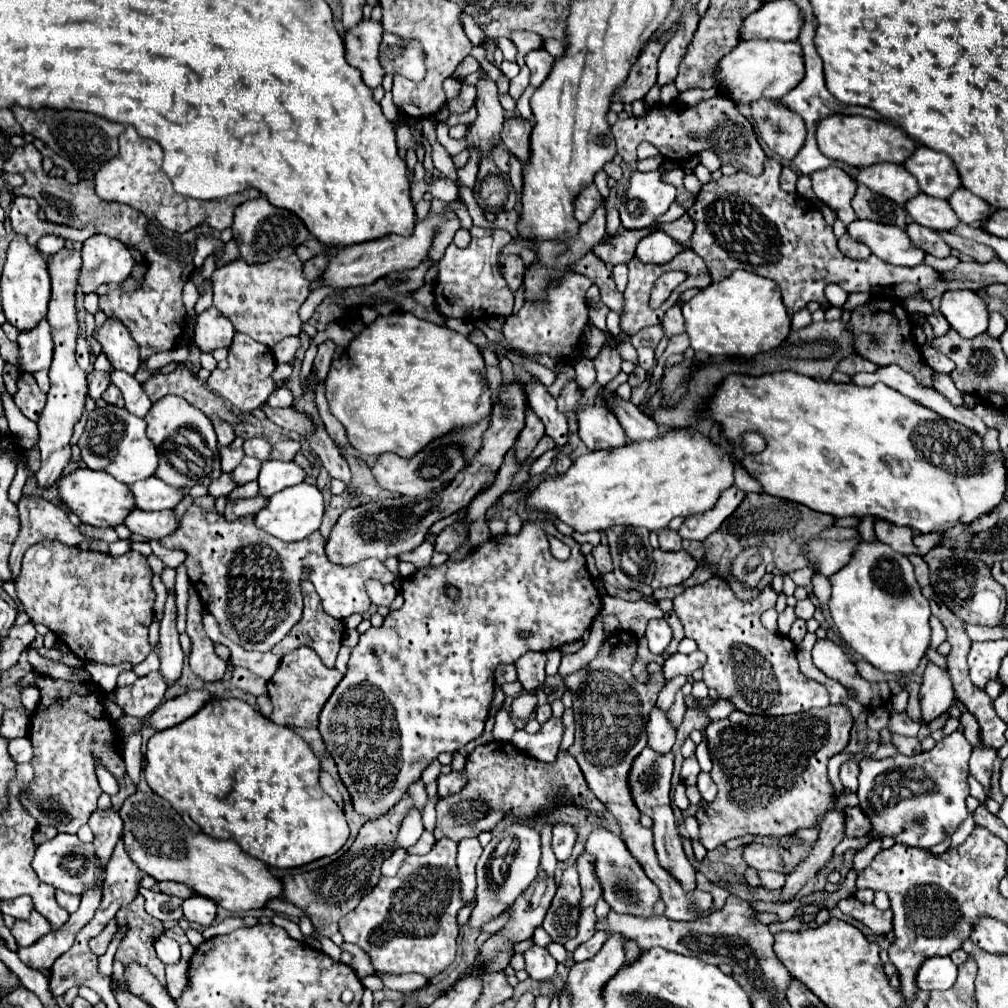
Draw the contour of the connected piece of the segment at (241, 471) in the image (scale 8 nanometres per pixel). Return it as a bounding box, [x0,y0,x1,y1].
[231,456,261,484]

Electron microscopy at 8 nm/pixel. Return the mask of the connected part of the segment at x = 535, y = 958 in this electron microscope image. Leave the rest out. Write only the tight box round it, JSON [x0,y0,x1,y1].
[523,946,557,982]

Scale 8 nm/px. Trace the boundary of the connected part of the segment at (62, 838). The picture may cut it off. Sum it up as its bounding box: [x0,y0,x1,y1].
[31,834,99,894]

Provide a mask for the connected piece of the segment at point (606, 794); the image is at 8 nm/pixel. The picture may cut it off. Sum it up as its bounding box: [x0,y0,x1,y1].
[563,630,713,920]

